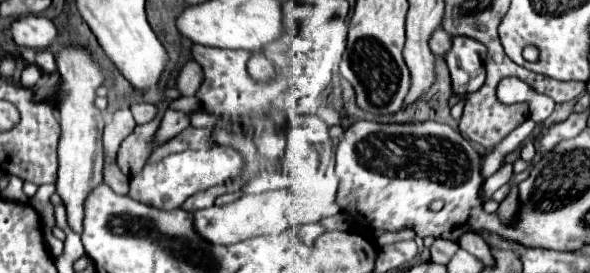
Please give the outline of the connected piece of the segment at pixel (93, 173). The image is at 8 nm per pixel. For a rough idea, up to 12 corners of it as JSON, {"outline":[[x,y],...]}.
{"outline":[[83,48],[57,56],[59,176],[67,224],[103,182],[101,66]]}

